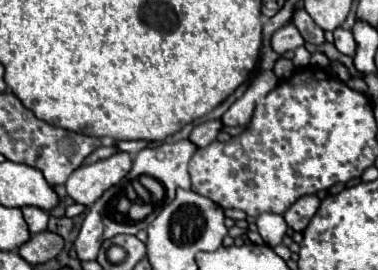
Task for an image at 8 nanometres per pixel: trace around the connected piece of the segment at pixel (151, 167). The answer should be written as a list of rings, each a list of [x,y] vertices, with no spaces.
[[[179,140],[175,144],[145,148],[135,156],[133,168],[127,174],[123,184],[129,184],[141,174],[149,174],[163,184],[166,190],[164,203],[170,203],[177,194],[177,188],[183,188],[183,190],[191,188],[187,164],[195,154],[195,150],[197,146],[191,144],[191,140]]]

